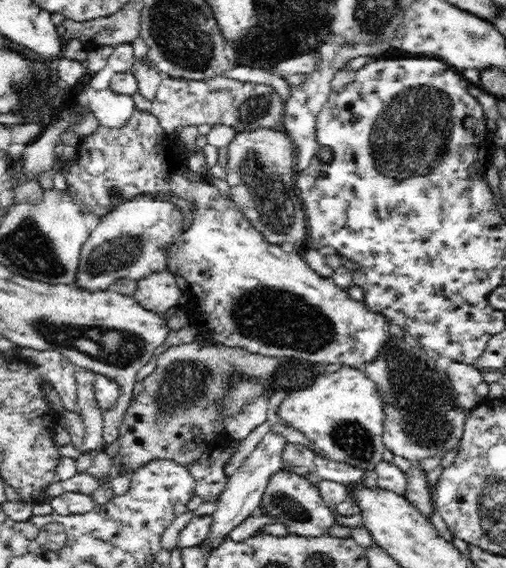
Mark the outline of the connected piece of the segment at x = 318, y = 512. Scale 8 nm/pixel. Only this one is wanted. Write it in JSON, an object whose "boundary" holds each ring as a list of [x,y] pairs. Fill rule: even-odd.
{"boundary":[[[278,470],[268,479],[260,508],[264,515],[276,517],[278,522],[283,523],[290,534],[304,537],[326,535],[330,527],[339,522],[339,513],[324,503],[318,485],[294,470]]]}

